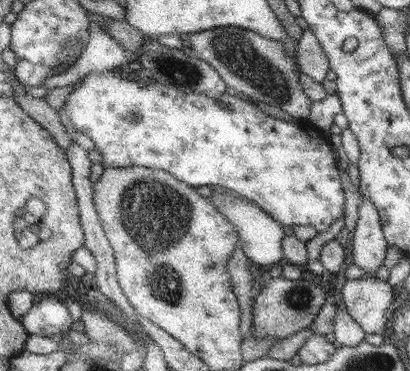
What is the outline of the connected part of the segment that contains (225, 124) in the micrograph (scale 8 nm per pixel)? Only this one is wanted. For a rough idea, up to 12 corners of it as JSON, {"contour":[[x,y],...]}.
{"contour":[[117,67],[65,112],[103,165],[224,186],[285,226],[343,217],[309,123]]}

